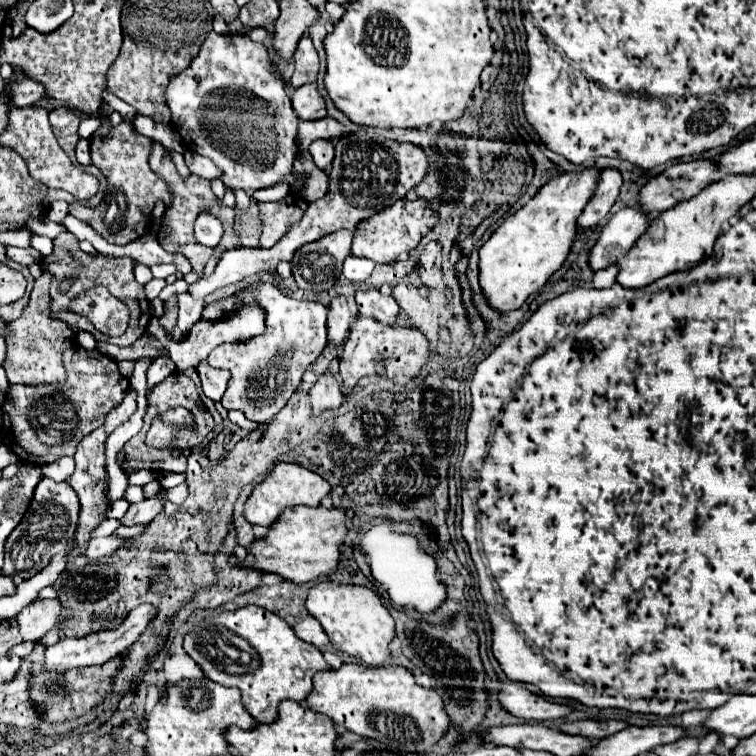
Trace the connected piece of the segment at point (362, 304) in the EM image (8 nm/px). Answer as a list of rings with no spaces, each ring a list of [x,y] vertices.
[[[372,287],[358,289],[356,291],[356,303],[358,303],[360,315],[384,321],[384,325],[394,323],[402,311],[402,307],[396,303],[396,299],[392,295],[384,295]]]

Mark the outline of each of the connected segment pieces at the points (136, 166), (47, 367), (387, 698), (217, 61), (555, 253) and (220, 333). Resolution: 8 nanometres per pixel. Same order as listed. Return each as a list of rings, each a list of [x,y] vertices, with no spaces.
[[[104,125],[90,137],[90,153],[92,163],[108,177],[110,189],[98,207],[82,207],[82,205],[70,205],[70,215],[78,217],[80,221],[86,221],[94,227],[96,233],[100,233],[108,243],[126,245],[138,237],[142,237],[150,229],[150,215],[152,207],[158,199],[162,199],[166,205],[170,205],[170,193],[166,189],[166,183],[154,175],[154,171],[148,165],[148,157],[152,151],[154,141],[150,137],[140,135],[132,125]]]
[[[42,273],[32,289],[30,303],[26,305],[22,317],[10,323],[10,337],[6,337],[8,345],[8,357],[6,369],[10,383],[24,383],[24,385],[44,385],[44,383],[64,383],[66,381],[66,369],[62,363],[62,353],[74,345],[76,333],[70,329],[70,325],[62,319],[54,319],[52,315],[52,297],[50,297],[50,285],[54,275]]]
[[[344,663],[338,671],[330,669],[326,673],[316,673],[314,689],[306,703],[316,713],[332,717],[336,725],[342,725],[360,737],[376,739],[410,753],[434,747],[450,727],[442,697],[436,691],[414,683],[412,673],[396,665],[364,667]]]
[[[212,31],[198,57],[190,63],[190,69],[170,79],[166,103],[172,111],[172,125],[180,133],[186,149],[208,157],[222,171],[220,179],[228,189],[252,193],[256,189],[274,187],[288,173],[292,173],[294,159],[298,155],[296,139],[300,117],[292,109],[286,93],[286,79],[272,65],[268,49],[262,43],[252,41],[248,35],[216,35]]]
[[[596,167],[552,177],[480,247],[480,287],[496,311],[504,313],[522,307],[562,267],[578,233],[578,215],[594,195],[598,179],[600,169]]]
[[[256,301],[252,303],[242,303],[240,309],[236,309],[232,315],[228,315],[226,319],[220,319],[220,321],[198,321],[194,323],[194,327],[190,329],[188,337],[184,341],[172,342],[168,341],[166,331],[158,323],[158,318],[151,317],[147,332],[154,335],[161,343],[168,349],[168,356],[176,363],[178,369],[190,369],[190,367],[198,367],[198,363],[206,361],[208,353],[218,347],[220,343],[244,343],[252,337],[258,337],[266,331],[266,311],[262,309],[262,305],[258,305]]]

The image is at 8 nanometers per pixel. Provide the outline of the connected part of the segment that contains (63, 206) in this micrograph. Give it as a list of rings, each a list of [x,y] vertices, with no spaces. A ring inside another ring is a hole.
[[[56,201],[48,213],[48,219],[54,223],[62,223],[62,219],[68,215],[68,203],[64,201]]]

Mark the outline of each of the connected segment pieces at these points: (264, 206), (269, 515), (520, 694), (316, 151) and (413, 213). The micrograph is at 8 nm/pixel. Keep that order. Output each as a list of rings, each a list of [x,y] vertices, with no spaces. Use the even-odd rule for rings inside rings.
[[[300,193],[286,195],[276,203],[258,203],[260,219],[262,219],[260,247],[272,247],[294,221],[302,219],[306,207],[308,201]]]
[[[278,463],[272,473],[252,491],[252,495],[246,501],[244,507],[244,515],[250,523],[254,525],[264,525],[264,527],[272,527],[286,509],[296,507],[296,505],[312,505],[318,507],[320,501],[330,493],[330,483],[326,479],[322,479],[320,475],[294,465],[294,463]]]
[[[504,683],[500,687],[500,703],[506,711],[526,721],[554,721],[568,717],[574,711],[572,705],[546,701],[542,695],[530,693],[516,683]]]
[[[316,139],[310,145],[310,153],[314,157],[314,163],[320,169],[326,169],[332,163],[332,159],[334,159],[334,145],[328,139]]]
[[[400,199],[392,207],[382,209],[382,213],[376,213],[370,217],[370,221],[362,221],[358,225],[358,233],[354,233],[352,241],[352,255],[354,257],[366,257],[376,264],[386,265],[396,261],[396,255],[406,251],[414,251],[420,243],[420,239],[432,231],[432,227],[440,221],[440,215],[430,209],[430,203],[426,199]]]

